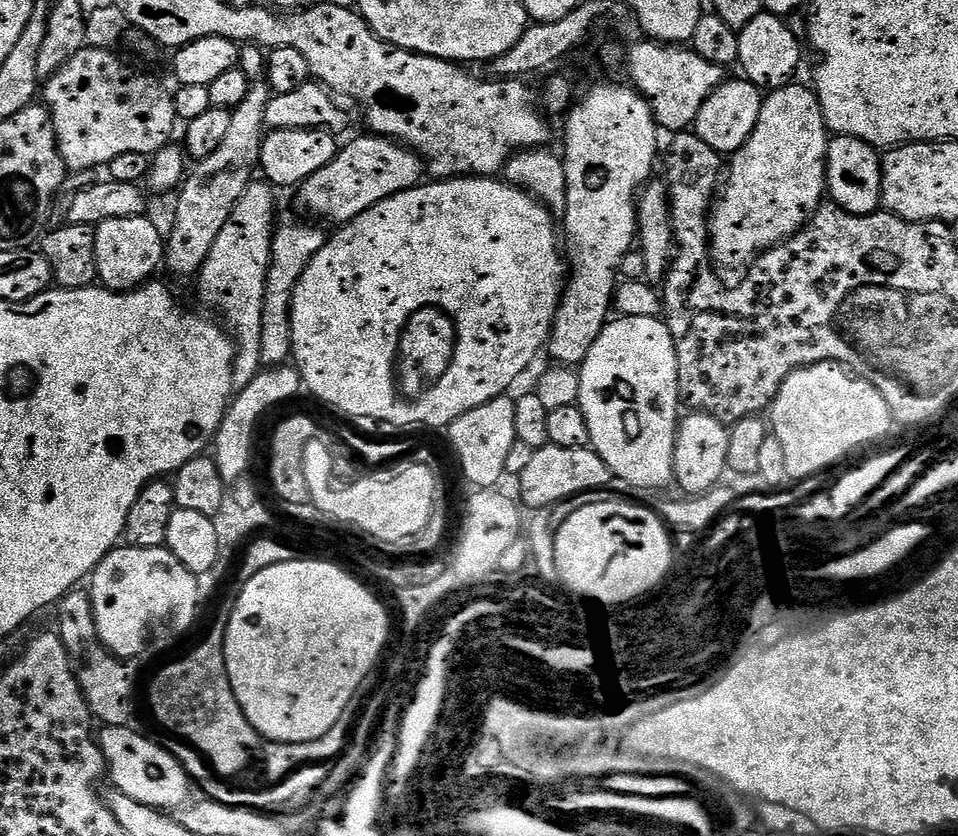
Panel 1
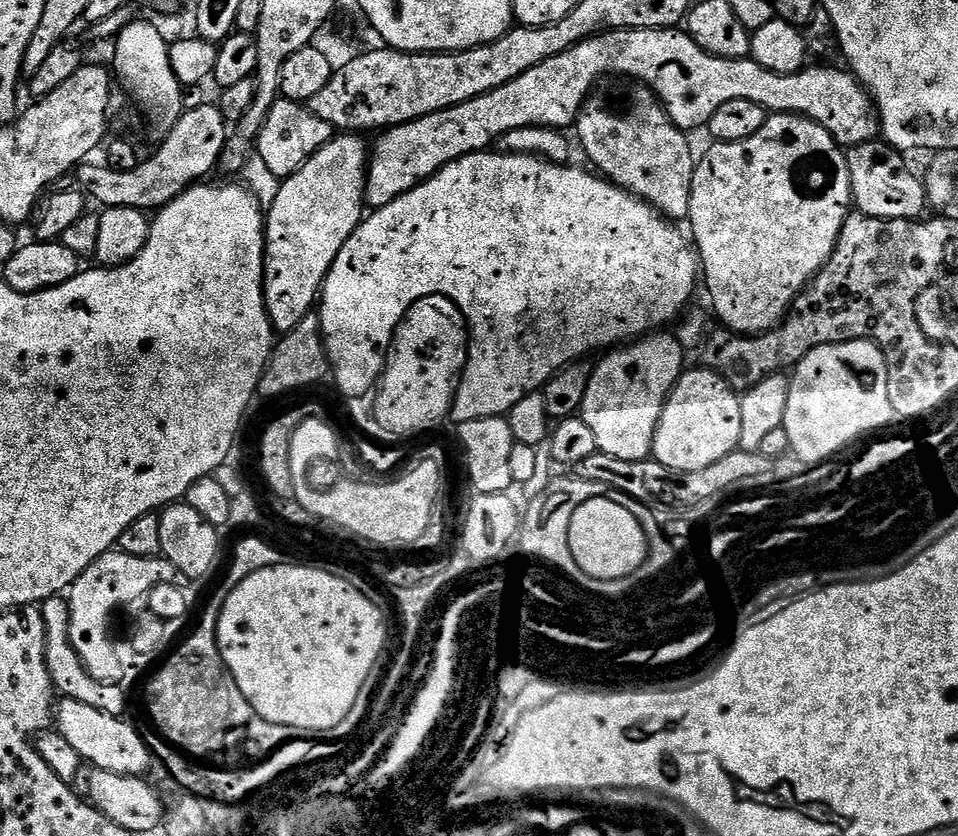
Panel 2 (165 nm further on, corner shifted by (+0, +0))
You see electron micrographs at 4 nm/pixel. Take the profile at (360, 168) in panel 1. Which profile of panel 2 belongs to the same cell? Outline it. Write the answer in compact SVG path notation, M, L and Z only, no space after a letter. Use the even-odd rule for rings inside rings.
M618 28L605 30L595 36L588 37L581 44L575 44L570 50L558 54L554 58L546 58L546 62L538 62L534 70L526 70L526 74L518 74L514 82L506 82L506 86L498 86L498 90L490 90L490 94L482 94L478 98L470 98L470 102L462 102L458 106L450 106L441 112L426 114L408 124L400 124L397 128L381 131L375 137L376 145L370 148L368 162L368 181L364 198L369 209L375 210L394 202L402 194L414 190L424 180L429 180L442 166L454 162L471 152L482 152L491 149L502 134L510 130L522 130L526 126L542 126L543 128L558 128L568 130L580 118L584 102L592 95L594 89L605 78L631 78L652 89L652 93L660 99L660 104L666 114L685 134L692 134L695 128L703 129L714 118L714 110L726 102L749 100L758 102L769 114L789 112L792 116L804 116L813 120L818 126L826 129L841 146L865 144L881 135L880 118L876 111L868 89L843 67L820 66L811 68L805 66L794 74L774 74L774 70L766 70L766 66L758 66L750 58L731 60L710 54L694 42L687 31L680 28L655 28L654 30L634 30L633 28Z

